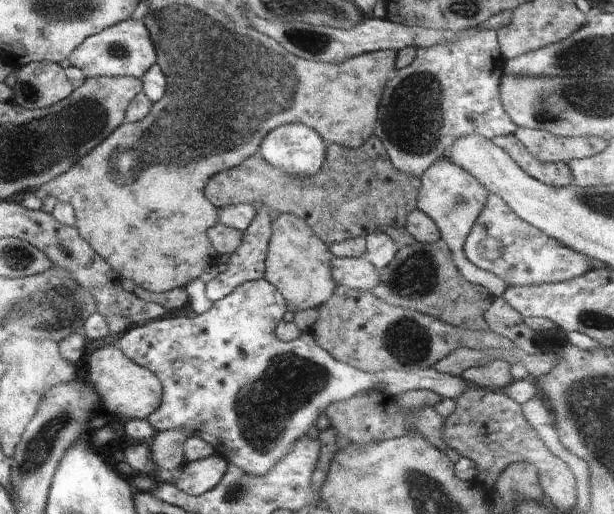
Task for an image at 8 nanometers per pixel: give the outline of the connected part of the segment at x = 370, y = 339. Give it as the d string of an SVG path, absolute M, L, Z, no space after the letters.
M341 285L335 286L333 295L325 303L322 303L317 311L319 311L319 317L308 330L315 337L315 341L327 353L330 353L335 361L353 365L355 369L362 369L369 373L381 372L386 369L414 371L419 368L433 368L437 361L447 357L449 353L459 348L475 350L517 348L513 341L503 337L503 335L497 335L489 329L485 331L471 331L458 328L431 315L387 304L381 301L381 299L377 299L372 291Z

